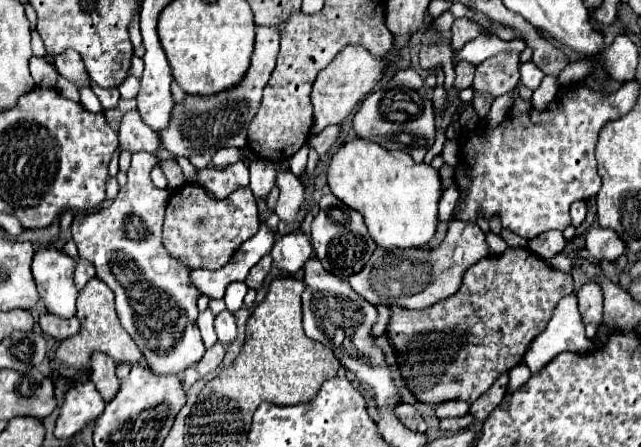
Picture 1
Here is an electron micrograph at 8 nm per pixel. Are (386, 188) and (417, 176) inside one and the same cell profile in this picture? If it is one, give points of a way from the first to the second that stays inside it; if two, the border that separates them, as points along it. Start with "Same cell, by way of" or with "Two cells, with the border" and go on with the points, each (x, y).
Same cell, by way of (404, 190)

